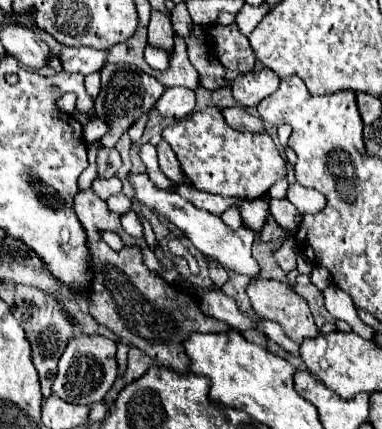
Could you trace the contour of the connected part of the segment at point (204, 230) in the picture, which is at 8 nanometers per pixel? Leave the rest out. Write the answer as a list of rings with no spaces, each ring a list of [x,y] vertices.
[[[128,174],[128,182],[134,190],[134,200],[140,202],[142,206],[150,208],[152,214],[156,216],[164,216],[174,228],[178,228],[202,254],[210,256],[210,258],[216,258],[224,268],[228,270],[236,270],[240,274],[248,274],[250,278],[254,278],[258,274],[258,264],[256,260],[252,258],[250,254],[250,248],[252,248],[252,242],[254,242],[254,232],[250,228],[238,228],[238,230],[232,230],[228,228],[220,216],[214,216],[206,210],[200,210],[196,208],[192,202],[184,200],[182,196],[178,196],[176,192],[172,190],[162,190],[158,186],[152,184],[152,180],[148,178],[148,174]]]

